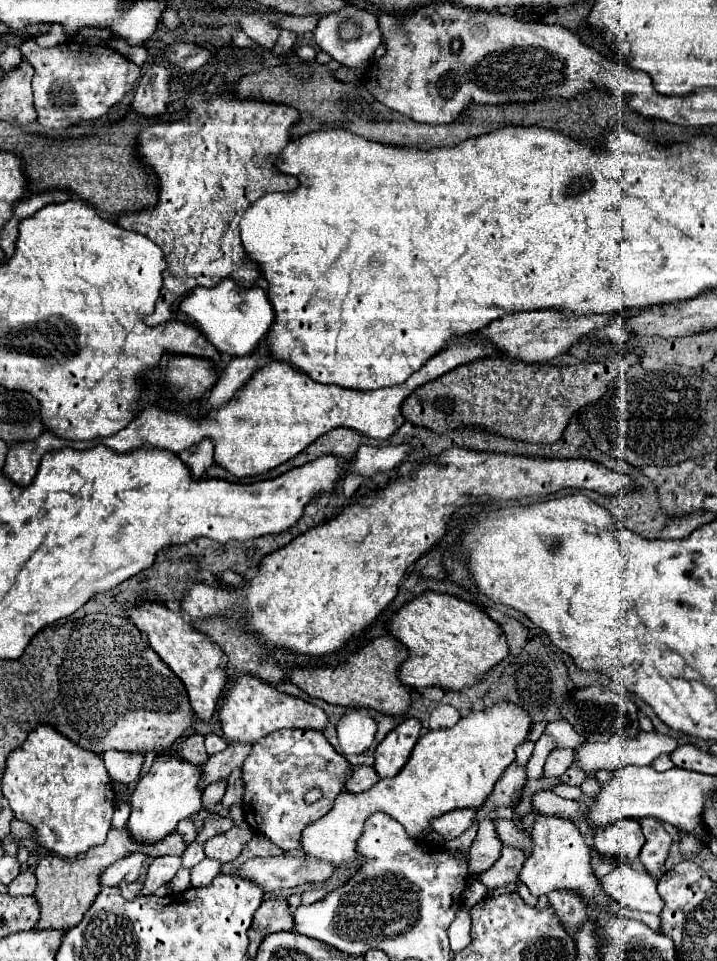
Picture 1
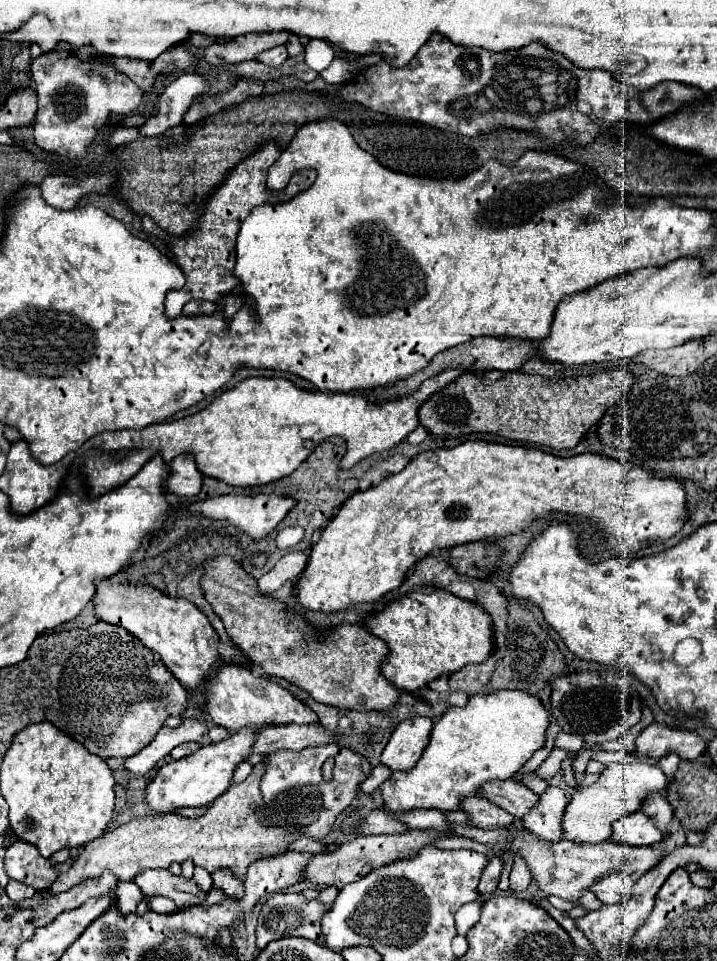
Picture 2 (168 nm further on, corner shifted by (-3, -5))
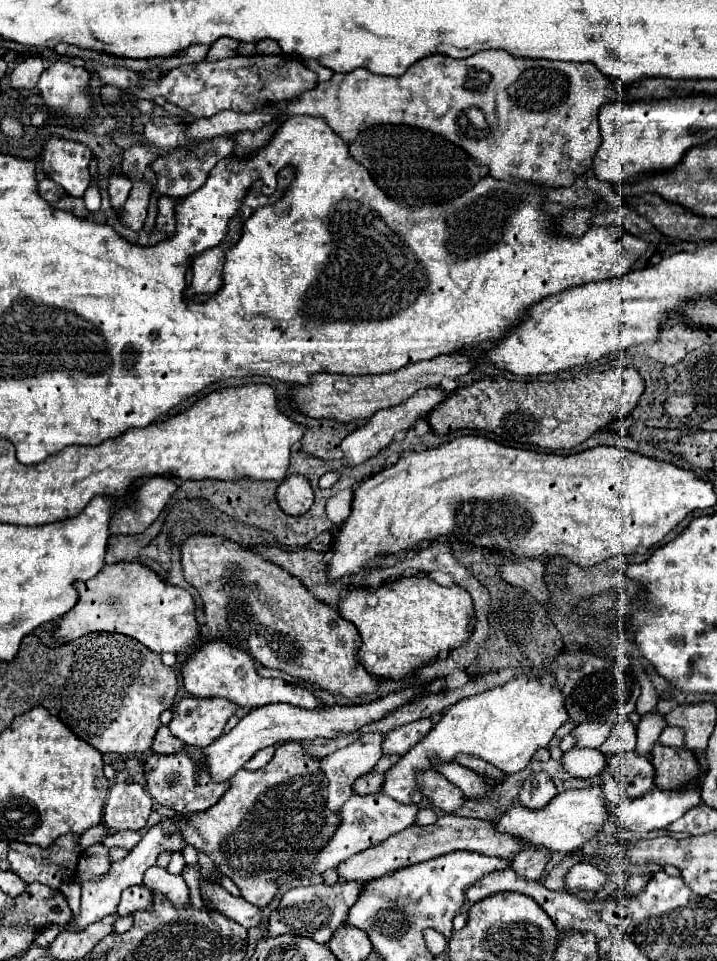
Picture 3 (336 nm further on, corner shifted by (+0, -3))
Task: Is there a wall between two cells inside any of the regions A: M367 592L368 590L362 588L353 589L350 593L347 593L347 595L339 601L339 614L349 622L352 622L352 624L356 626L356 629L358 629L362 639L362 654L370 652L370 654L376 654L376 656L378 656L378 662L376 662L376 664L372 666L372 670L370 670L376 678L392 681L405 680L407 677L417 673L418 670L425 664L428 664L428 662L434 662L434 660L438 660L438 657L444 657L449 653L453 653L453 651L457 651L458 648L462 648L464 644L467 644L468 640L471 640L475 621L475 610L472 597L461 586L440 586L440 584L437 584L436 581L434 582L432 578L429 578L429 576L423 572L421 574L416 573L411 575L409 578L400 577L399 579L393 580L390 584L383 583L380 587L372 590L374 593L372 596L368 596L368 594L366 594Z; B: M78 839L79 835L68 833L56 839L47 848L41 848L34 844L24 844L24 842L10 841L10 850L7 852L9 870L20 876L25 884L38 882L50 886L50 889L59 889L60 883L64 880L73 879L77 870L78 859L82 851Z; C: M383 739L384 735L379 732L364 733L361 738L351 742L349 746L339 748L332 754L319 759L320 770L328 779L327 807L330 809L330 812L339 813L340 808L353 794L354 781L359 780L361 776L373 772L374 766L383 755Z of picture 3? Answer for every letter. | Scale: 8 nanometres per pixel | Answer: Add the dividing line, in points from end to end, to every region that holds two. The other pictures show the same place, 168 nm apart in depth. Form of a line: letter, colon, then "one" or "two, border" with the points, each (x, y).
A: one
B: one
C: one

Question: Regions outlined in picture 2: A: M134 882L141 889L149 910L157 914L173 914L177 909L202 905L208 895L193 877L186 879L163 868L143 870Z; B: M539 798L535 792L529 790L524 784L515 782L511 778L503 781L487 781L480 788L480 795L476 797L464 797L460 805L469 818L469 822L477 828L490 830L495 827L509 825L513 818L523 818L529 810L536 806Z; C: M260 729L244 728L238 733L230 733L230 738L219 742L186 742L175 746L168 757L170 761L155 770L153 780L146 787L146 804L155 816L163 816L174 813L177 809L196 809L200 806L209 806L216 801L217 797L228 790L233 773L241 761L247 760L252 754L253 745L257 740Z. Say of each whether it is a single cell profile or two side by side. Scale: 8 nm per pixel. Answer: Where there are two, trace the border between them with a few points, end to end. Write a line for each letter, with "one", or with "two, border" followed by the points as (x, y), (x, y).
A: two, border (145, 898), (152, 894), (168, 896), (177, 908)
B: two, border (479, 795), (488, 799), (494, 805), (503, 808), (512, 818)
C: two, border (201, 744), (189, 755), (170, 761)

